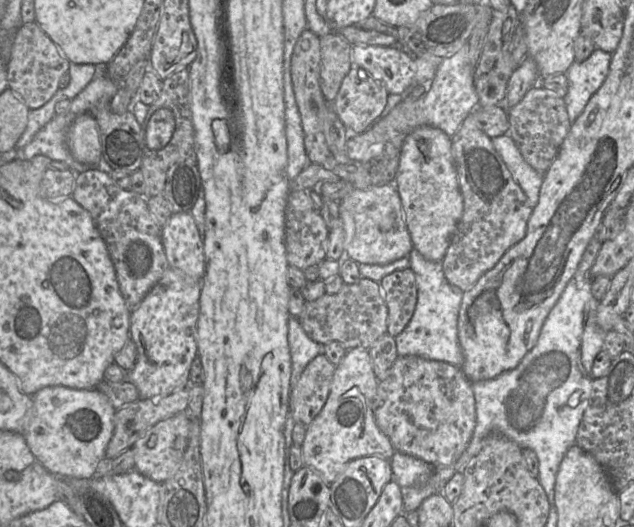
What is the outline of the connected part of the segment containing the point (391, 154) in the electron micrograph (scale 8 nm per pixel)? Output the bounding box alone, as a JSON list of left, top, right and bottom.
[362,143,400,185]

